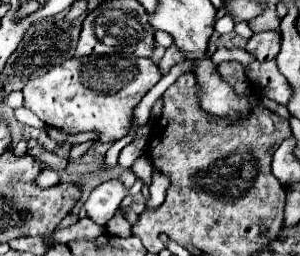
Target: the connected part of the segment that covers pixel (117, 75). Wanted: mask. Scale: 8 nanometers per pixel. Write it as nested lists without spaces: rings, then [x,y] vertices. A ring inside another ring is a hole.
[[[118,53],[72,57],[24,85],[24,107],[34,111],[50,127],[66,133],[98,131],[100,143],[114,143],[128,133],[134,107],[160,81],[160,77],[158,67],[148,57]]]

